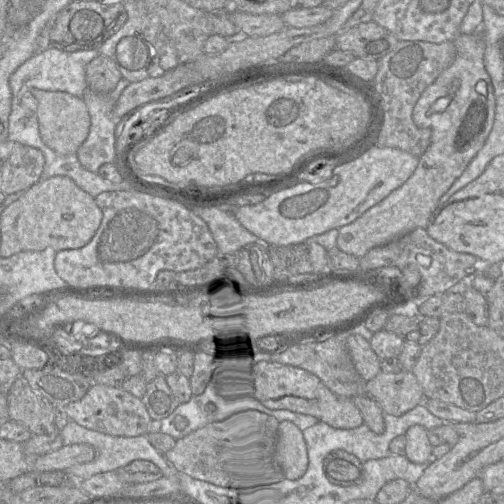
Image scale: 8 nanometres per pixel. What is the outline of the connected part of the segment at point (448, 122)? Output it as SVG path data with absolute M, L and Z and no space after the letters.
M479 31L459 33L453 43L455 59L422 92L412 112L417 127L431 129L430 145L404 184L355 221L339 228L336 247L341 251L361 258L374 247L390 243L416 228L426 228L440 197L483 147L493 127L496 107L492 82L483 62L485 41Z

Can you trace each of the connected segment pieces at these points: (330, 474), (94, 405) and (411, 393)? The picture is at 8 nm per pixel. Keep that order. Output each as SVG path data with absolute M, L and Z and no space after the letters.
M344 450L329 453L323 461L323 470L328 481L334 485L352 486L364 479L363 463Z
M92 383L87 393L78 401L65 406L68 417L79 425L112 436L134 437L152 432L153 419L142 399L122 387Z
M411 371L380 372L366 382L366 394L375 400L384 413L401 416L423 403L424 393Z

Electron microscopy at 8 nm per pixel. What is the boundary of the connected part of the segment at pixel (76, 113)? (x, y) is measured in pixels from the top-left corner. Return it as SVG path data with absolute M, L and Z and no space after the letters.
M31 89L31 92L37 100L38 125L42 141L58 154L76 154L90 129L90 116L83 98L62 91Z

